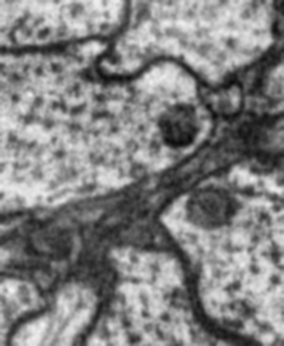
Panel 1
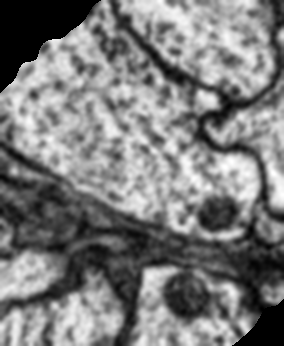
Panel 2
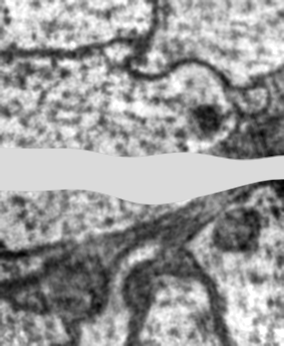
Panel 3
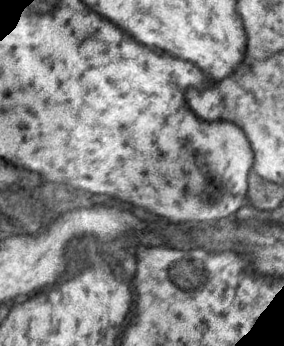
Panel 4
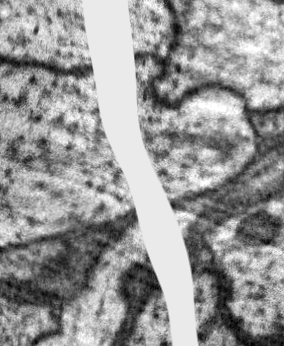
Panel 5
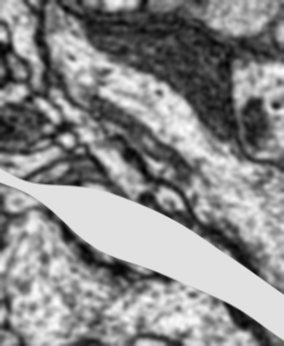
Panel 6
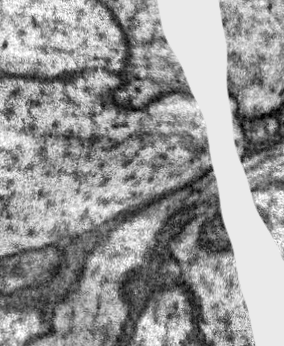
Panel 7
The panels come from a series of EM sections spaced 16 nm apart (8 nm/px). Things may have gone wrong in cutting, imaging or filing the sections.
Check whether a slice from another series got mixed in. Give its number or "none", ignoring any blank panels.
6

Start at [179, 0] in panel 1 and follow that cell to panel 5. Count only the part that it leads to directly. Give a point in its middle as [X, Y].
[263, 21]

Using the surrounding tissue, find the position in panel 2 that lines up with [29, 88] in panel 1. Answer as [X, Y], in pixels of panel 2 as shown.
[132, 84]

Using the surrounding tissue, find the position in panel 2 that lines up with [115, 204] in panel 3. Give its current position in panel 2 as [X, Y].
[127, 188]

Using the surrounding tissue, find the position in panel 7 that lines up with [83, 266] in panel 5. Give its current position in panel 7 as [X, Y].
[73, 271]

